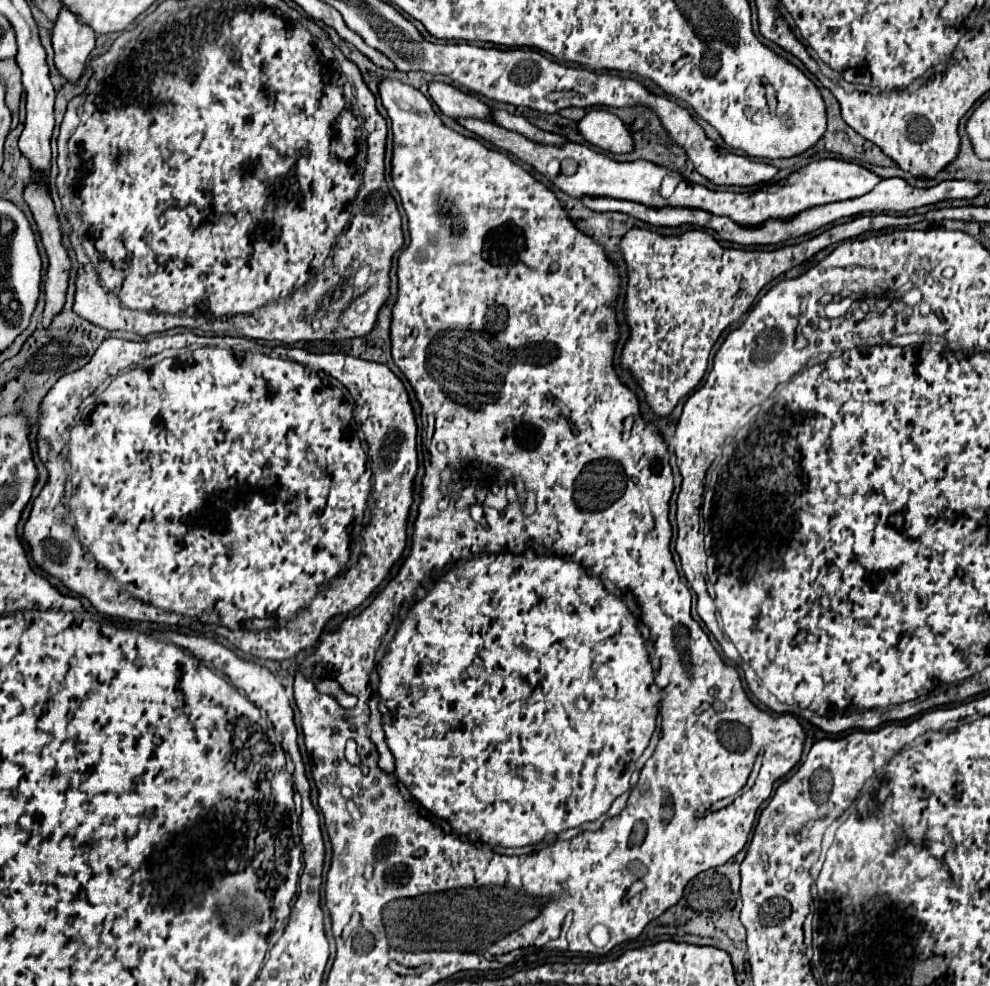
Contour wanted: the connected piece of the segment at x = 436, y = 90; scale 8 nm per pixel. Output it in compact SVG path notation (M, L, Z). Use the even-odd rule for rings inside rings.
M428 83L428 95L438 109L448 117L480 117L492 121L490 107L470 93L464 93L448 83Z

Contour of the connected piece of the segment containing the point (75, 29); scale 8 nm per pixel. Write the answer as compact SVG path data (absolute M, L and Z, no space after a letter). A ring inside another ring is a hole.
M62 9L52 35L52 49L54 49L54 65L62 79L68 83L78 83L84 75L86 61L94 49L96 37L88 25L80 23L74 13Z

